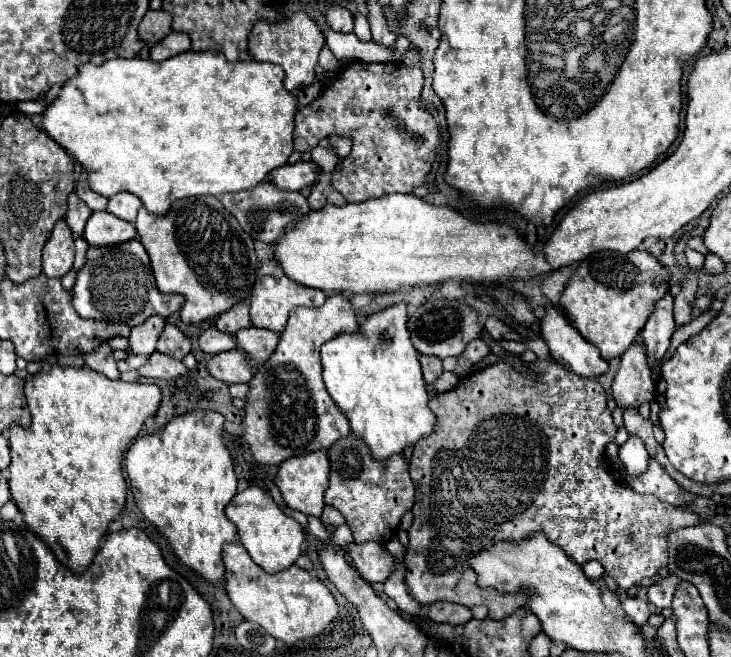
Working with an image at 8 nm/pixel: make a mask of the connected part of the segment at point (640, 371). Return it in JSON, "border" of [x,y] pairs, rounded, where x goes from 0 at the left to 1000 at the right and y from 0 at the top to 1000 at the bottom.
{"border":[[[874,514],[871,521],[863,524],[863,530],[850,542],[850,554],[847,563],[839,575],[839,606],[850,621],[860,621],[860,618],[877,618],[880,612],[891,612],[896,603],[896,581],[891,575],[891,560],[885,551],[885,536],[882,536],[882,524]]]}

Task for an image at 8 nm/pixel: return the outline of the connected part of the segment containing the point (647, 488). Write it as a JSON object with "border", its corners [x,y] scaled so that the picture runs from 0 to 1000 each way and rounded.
{"border":[[[888,700],[888,709],[880,721],[874,725],[858,725],[855,728],[858,740],[863,740],[874,752],[893,752],[907,764],[915,764],[921,770],[937,770],[951,761],[948,752],[934,746],[915,721],[912,715],[896,700]]]}

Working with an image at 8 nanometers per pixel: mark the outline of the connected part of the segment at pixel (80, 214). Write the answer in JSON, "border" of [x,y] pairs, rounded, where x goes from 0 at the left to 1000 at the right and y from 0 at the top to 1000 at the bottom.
{"border":[[[103,292],[94,298],[94,320],[89,326],[89,338],[94,341],[94,347],[100,350],[103,359],[114,356],[116,338],[124,329],[124,320],[119,317],[119,311],[114,311],[114,304],[108,304],[108,298],[103,298]]]}

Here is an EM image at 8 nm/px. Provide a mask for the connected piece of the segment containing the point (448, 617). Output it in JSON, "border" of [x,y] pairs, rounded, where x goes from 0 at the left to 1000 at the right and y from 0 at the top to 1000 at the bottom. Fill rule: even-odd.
{"border":[[[595,916],[587,922],[584,938],[592,947],[611,947],[611,950],[636,950],[647,941],[644,928],[631,919],[617,919],[617,916]]]}

